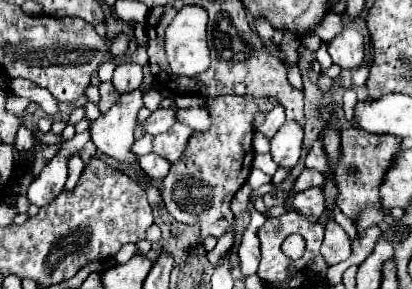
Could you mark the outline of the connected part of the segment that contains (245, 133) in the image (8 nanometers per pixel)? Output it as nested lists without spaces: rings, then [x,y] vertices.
[[[219,96],[209,100],[209,114],[213,118],[209,132],[197,132],[187,144],[183,158],[171,164],[169,174],[163,180],[161,196],[169,214],[183,222],[201,228],[201,236],[219,238],[231,224],[231,200],[235,192],[247,182],[251,172],[253,150],[253,116],[257,114],[257,104],[249,96]]]

